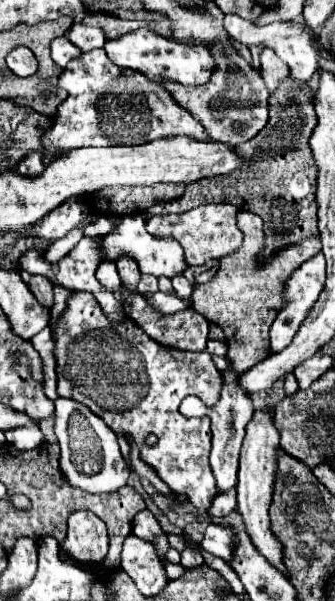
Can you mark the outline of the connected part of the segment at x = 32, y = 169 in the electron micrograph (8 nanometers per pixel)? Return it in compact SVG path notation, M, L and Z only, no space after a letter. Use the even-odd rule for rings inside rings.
M29 154L23 162L17 164L17 174L21 174L21 176L39 176L41 168L45 168L41 154Z

